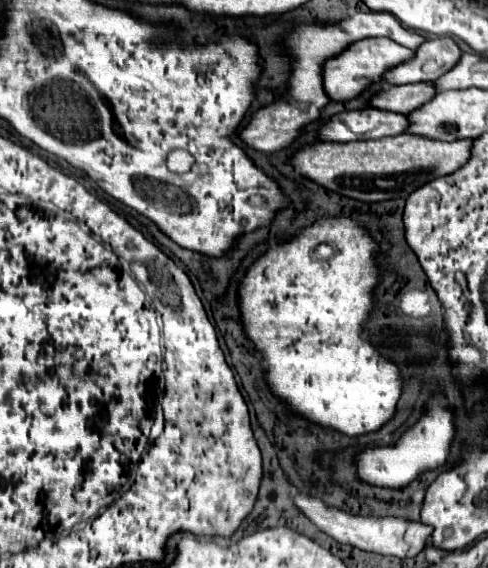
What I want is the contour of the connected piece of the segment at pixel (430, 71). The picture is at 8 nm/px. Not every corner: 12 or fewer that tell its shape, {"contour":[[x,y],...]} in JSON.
{"contour":[[451,38],[425,40],[385,84],[435,82],[461,58]]}

